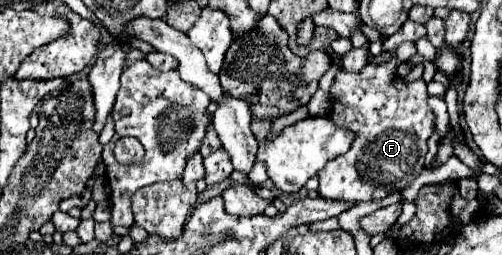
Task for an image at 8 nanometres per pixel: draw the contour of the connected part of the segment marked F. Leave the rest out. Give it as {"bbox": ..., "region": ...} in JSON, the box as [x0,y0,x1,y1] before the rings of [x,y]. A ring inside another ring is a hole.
{"bbox":[319,42,435,204],"region":[[[403,42],[399,48],[391,50],[393,58],[383,64],[367,64],[357,74],[341,70],[335,76],[335,82],[331,86],[331,118],[337,122],[337,126],[347,126],[357,134],[351,150],[343,154],[341,158],[335,158],[333,162],[327,162],[325,170],[319,170],[319,196],[323,198],[345,198],[347,202],[359,204],[367,200],[379,200],[385,198],[389,192],[405,190],[415,176],[423,170],[425,154],[427,154],[427,140],[433,134],[435,128],[435,114],[427,104],[427,84],[425,80],[405,82],[401,76],[397,76],[397,70],[393,64],[401,64],[417,54],[417,48],[413,42]]]}

